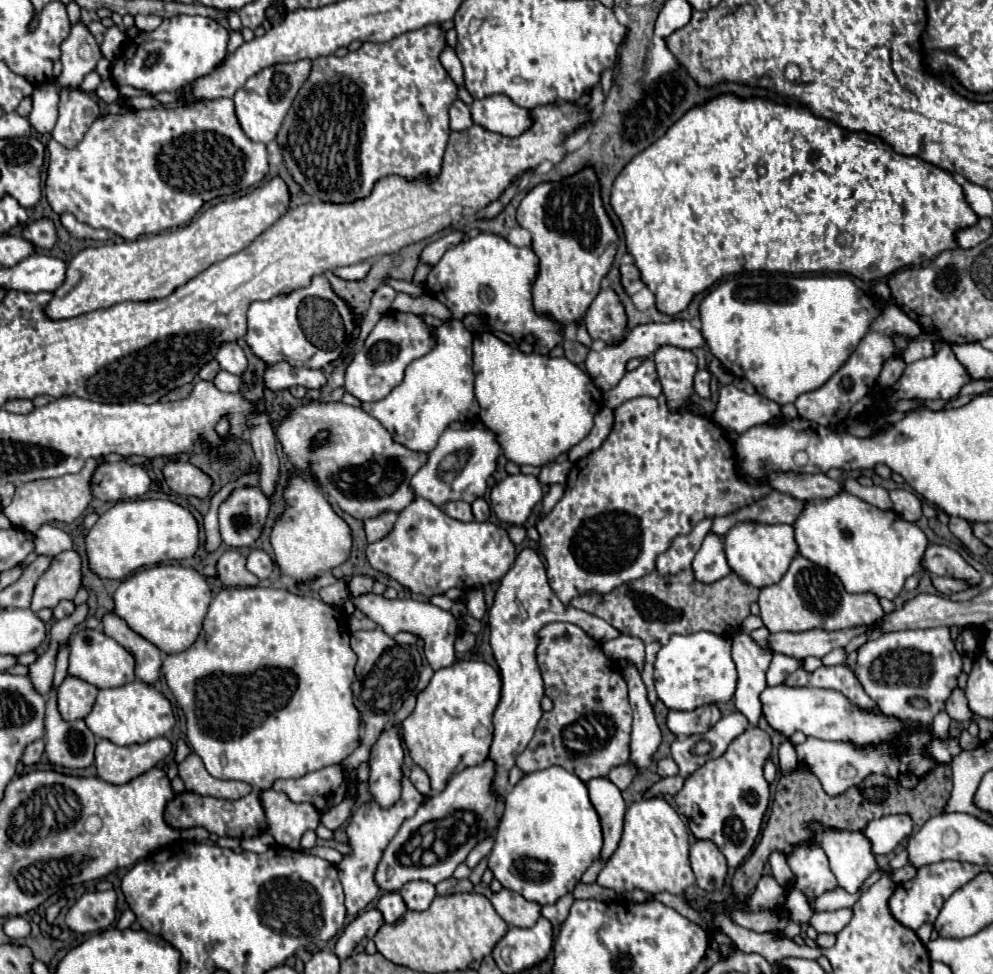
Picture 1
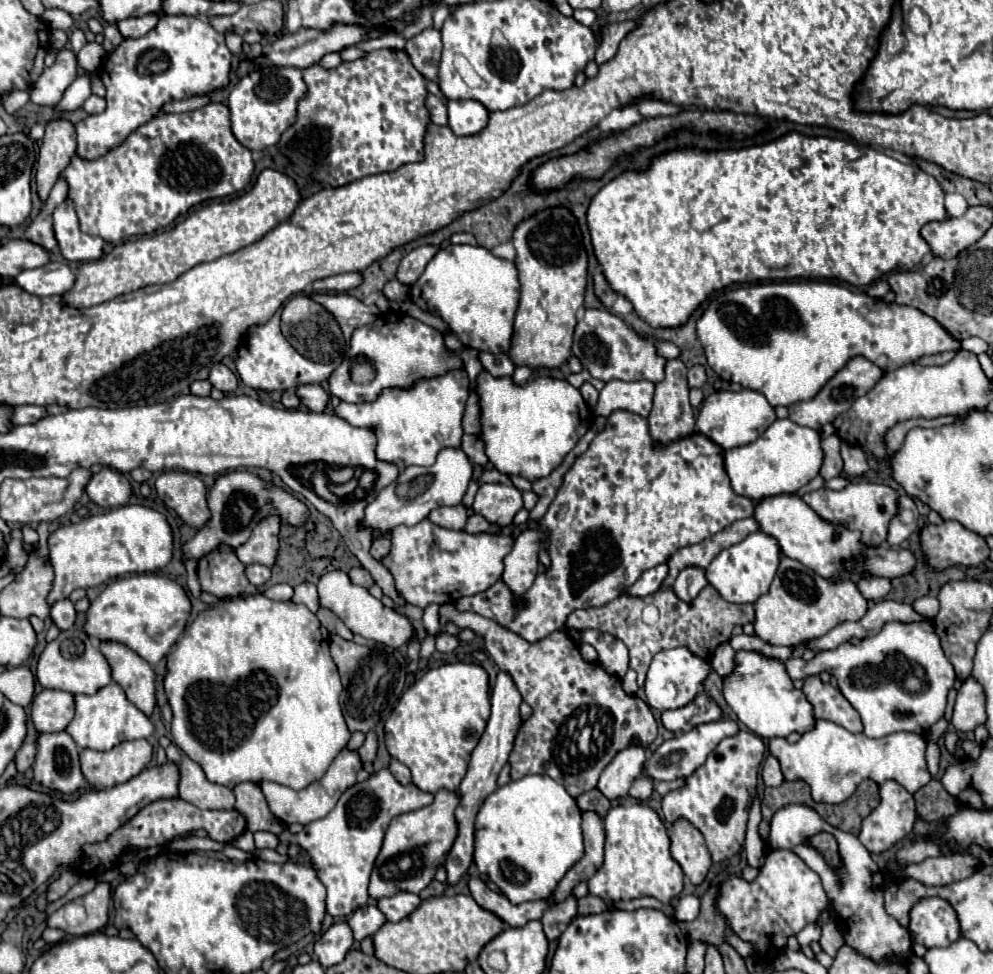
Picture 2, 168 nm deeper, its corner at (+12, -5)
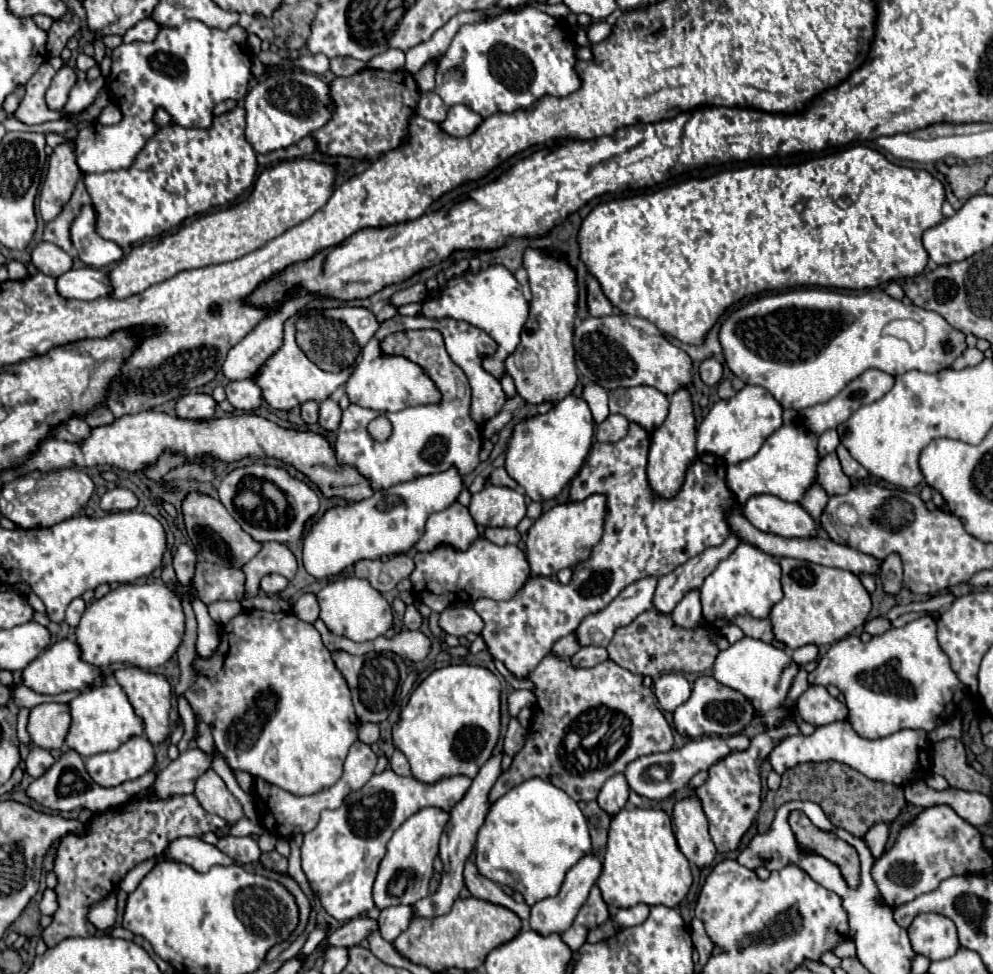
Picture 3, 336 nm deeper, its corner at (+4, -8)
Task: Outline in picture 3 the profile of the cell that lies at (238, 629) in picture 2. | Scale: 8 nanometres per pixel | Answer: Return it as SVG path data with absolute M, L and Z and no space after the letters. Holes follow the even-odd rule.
M250 610L250 612L236 614L230 622L226 622L222 626L220 644L216 646L216 650L212 652L212 656L208 656L208 658L196 656L196 660L192 662L192 668L196 672L196 682L184 692L184 698L192 706L192 712L196 716L196 726L202 724L202 722L210 726L216 750L222 754L222 758L226 760L226 764L230 766L230 770L248 772L254 778L262 778L266 782L272 782L274 786L280 786L280 788L284 788L284 790L288 790L292 794L298 794L298 796L316 794L320 790L326 790L328 786L332 786L340 778L344 758L346 758L350 746L358 740L358 718L356 718L356 714L352 710L352 700L350 700L348 684L346 684L344 676L340 674L340 670L336 668L336 664L334 664L334 660L330 656L330 650L324 646L318 630L312 624L300 620L292 612Z

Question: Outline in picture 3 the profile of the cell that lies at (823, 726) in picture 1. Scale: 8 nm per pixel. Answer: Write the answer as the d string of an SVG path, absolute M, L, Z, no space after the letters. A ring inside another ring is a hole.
M744 638L732 644L728 650L722 650L714 662L714 678L750 700L754 706L754 714L766 728L776 728L796 714L796 706L786 706L786 698L796 674L798 666L786 650L754 638Z

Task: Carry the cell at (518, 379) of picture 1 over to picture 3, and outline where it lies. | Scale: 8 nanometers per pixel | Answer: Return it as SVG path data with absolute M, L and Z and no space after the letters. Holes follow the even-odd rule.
M568 394L546 414L524 418L512 428L506 446L506 472L518 482L518 486L526 492L530 500L552 500L578 474L590 452L592 436L594 420L586 400Z

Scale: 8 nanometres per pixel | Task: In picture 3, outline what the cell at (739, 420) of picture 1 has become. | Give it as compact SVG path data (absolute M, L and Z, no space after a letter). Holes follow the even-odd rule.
M744 386L734 398L718 400L698 428L698 454L710 452L724 458L728 464L752 458L764 440L782 426L782 406L762 386Z

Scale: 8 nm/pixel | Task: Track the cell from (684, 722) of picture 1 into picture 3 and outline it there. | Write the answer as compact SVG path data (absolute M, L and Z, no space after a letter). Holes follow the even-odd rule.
M700 676L694 682L692 696L688 698L688 702L680 704L674 710L674 728L678 730L678 734L690 736L690 738L698 738L702 734L732 736L732 734L742 732L750 724L752 718L754 718L754 710L740 692L726 688L724 684L720 684L718 680L710 676Z

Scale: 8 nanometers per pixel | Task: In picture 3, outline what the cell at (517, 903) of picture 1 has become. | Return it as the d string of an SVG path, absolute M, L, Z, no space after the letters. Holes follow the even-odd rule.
M472 858L468 860L468 864L464 868L464 882L466 882L466 888L472 892L472 896L476 896L480 900L486 900L486 902L492 902L492 904L498 904L498 906L504 906L504 908L512 910L514 914L518 914L522 922L528 922L528 918L530 918L530 906L524 904L524 902L522 904L514 902L508 894L502 892L502 888L496 882L484 878L478 872L478 868L476 868L476 864L474 864Z

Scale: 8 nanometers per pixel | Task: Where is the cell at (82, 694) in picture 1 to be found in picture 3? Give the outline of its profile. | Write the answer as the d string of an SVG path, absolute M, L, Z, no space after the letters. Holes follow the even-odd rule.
M40 704L30 710L30 720L28 720L28 734L32 742L40 748L64 748L66 734L70 728L70 706L68 704Z

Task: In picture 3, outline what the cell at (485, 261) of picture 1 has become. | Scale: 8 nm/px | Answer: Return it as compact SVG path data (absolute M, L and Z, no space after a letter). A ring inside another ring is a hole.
M492 264L486 268L480 268L478 272L472 272L470 268L462 274L452 276L446 280L444 288L436 290L428 300L422 302L422 314L426 318L454 318L464 320L486 334L490 334L498 342L498 350L484 360L484 370L488 370L492 376L500 378L504 372L504 358L518 346L520 342L520 330L528 318L528 302L522 294L520 282L514 278L514 274L502 266Z

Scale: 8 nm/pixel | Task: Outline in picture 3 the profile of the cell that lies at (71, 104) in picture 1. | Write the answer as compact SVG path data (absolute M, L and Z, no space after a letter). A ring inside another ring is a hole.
M66 138L66 142L58 144L48 158L48 174L40 192L40 214L44 222L50 222L60 214L80 176L74 142Z

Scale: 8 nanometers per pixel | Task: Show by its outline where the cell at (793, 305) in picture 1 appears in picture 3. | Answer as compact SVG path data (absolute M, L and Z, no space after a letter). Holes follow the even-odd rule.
M798 288L776 294L764 294L756 300L750 300L746 306L740 306L728 314L724 324L720 326L718 340L724 350L724 358L728 368L744 380L746 384L764 386L782 408L804 410L834 398L852 378L860 376L868 368L878 368L892 376L904 374L908 370L922 372L940 372L948 368L964 350L966 340L964 334L952 326L940 314L906 304L888 296L884 290L876 288L864 294L842 294L826 288ZM892 320L916 320L926 330L926 344L922 350L912 352L906 342L900 342L890 336L882 336L882 328Z

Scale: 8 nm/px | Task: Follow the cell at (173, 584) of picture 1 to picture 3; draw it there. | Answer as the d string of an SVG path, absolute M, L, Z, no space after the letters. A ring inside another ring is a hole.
M120 584L86 608L76 628L76 642L82 650L82 660L98 668L116 662L152 670L168 662L178 650L186 630L184 624L180 598L166 584Z

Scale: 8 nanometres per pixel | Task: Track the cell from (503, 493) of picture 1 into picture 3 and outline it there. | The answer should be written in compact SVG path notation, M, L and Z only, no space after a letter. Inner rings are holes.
M486 486L472 496L468 510L480 526L518 526L526 516L526 496L506 486Z

